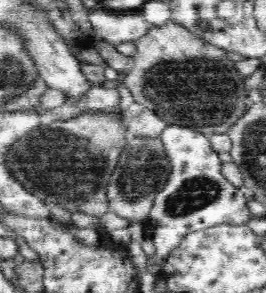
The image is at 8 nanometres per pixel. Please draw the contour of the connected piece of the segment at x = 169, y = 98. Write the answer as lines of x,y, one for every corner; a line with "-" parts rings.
169,21
163,26
152,26
136,41
136,52
123,84
137,104
153,111
167,126
187,126
207,136
226,133
250,105
245,77
237,73
236,64
227,54

